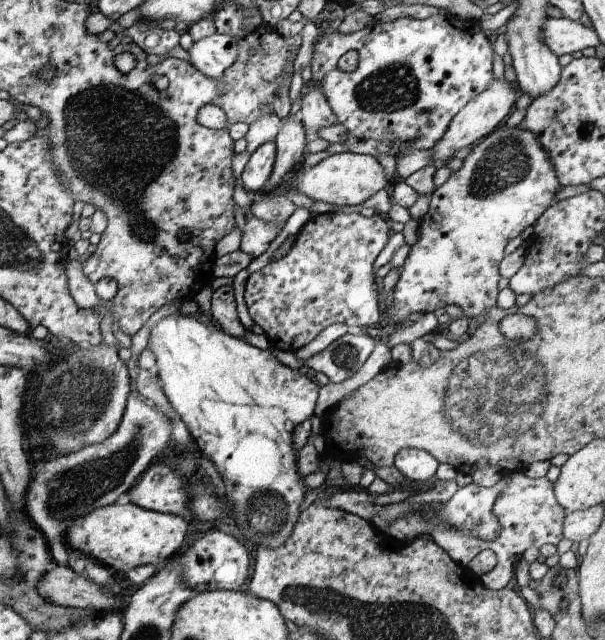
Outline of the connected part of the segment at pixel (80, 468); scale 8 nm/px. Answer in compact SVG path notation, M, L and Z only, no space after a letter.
M132 391L132 397L128 397L124 419L114 435L102 443L85 445L76 452L58 456L33 470L33 478L28 485L28 497L24 505L24 516L43 534L57 565L68 566L68 547L64 541L60 523L76 521L78 517L84 517L86 511L94 511L94 509L115 503L118 495L122 495L140 475L143 475L150 461L168 445L170 433L172 433L172 421L156 407L151 399L142 399L140 392Z

